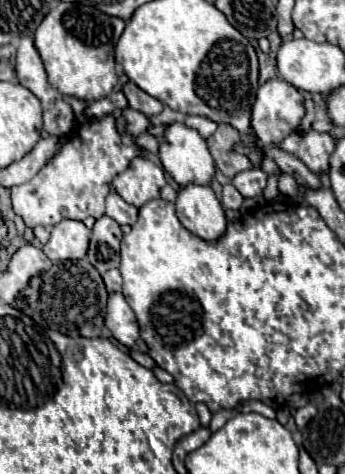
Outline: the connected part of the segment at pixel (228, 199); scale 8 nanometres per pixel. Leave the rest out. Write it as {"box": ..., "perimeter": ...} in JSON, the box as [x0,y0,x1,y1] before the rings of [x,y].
{"box":[222,184,242,210],"perimeter":[[[226,184],[224,190],[222,190],[222,206],[224,208],[232,208],[232,210],[238,210],[240,204],[242,204],[242,194],[232,186],[232,184]]]}

